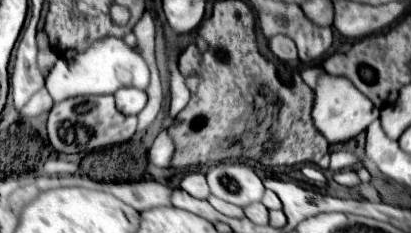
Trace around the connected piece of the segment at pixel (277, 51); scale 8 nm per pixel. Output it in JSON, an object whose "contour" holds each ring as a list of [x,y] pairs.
{"contour":[[[275,35],[273,39],[269,39],[269,49],[273,51],[275,57],[279,57],[283,61],[297,59],[297,47],[295,47],[295,43],[289,37],[285,37],[285,35]]]}

